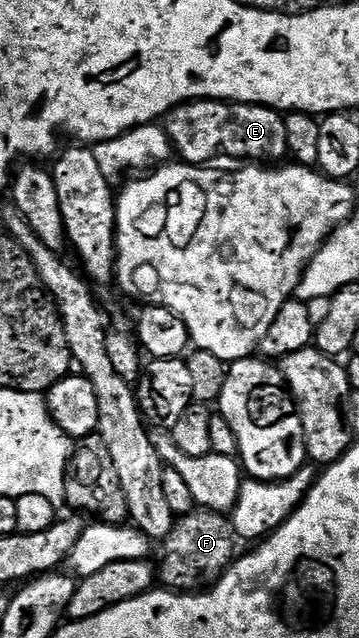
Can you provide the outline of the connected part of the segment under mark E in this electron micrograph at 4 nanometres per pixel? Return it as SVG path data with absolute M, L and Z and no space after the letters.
M191 99L180 107L173 107L165 116L164 126L171 145L184 163L209 164L217 157L218 151L234 159L246 159L242 161L282 161L289 152L285 118L275 108L253 103Z

